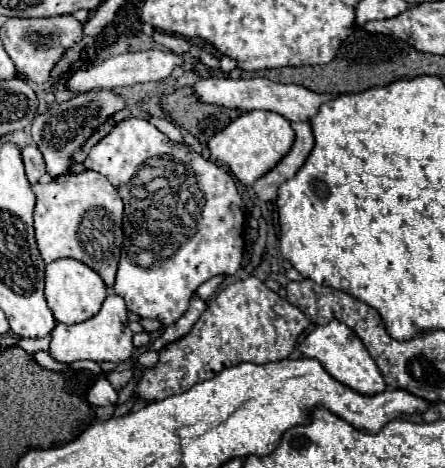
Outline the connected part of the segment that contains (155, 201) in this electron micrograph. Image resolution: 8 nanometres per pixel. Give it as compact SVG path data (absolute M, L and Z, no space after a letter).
M137 117L115 123L111 133L89 151L83 165L105 175L125 203L125 241L113 291L125 299L131 313L157 319L163 327L169 327L187 311L189 299L201 283L221 273L235 273L241 267L245 217L241 211L241 195L223 165L203 159L203 155L193 151L187 143L173 143L155 125Z

